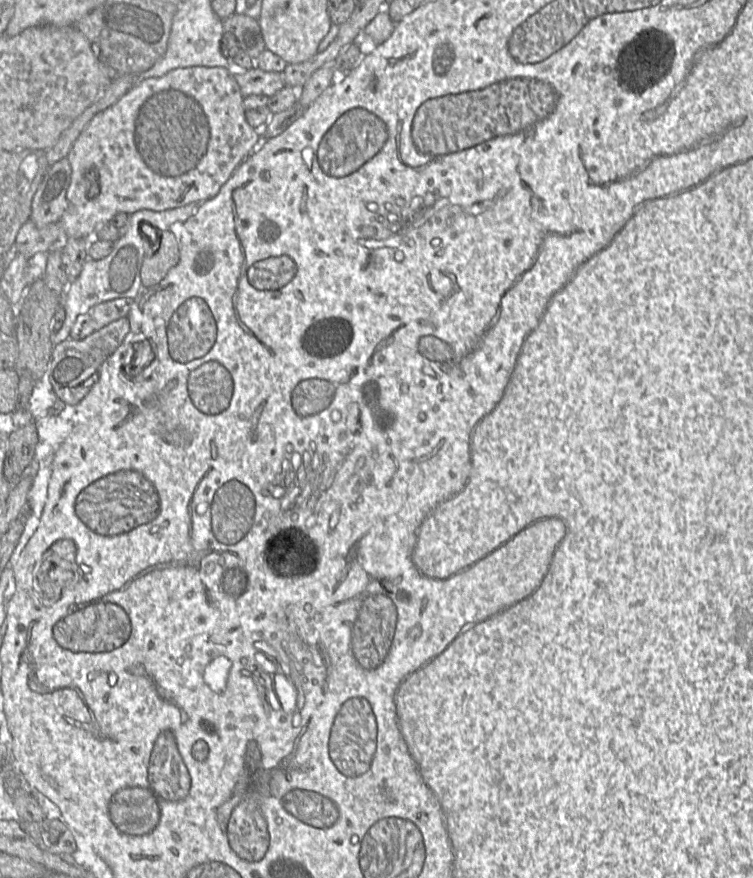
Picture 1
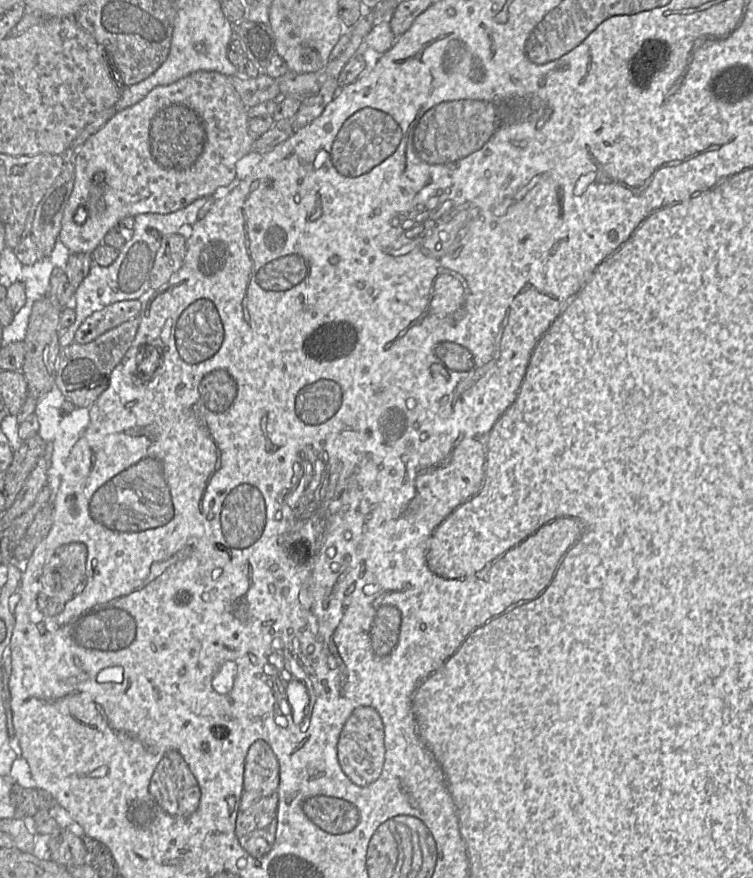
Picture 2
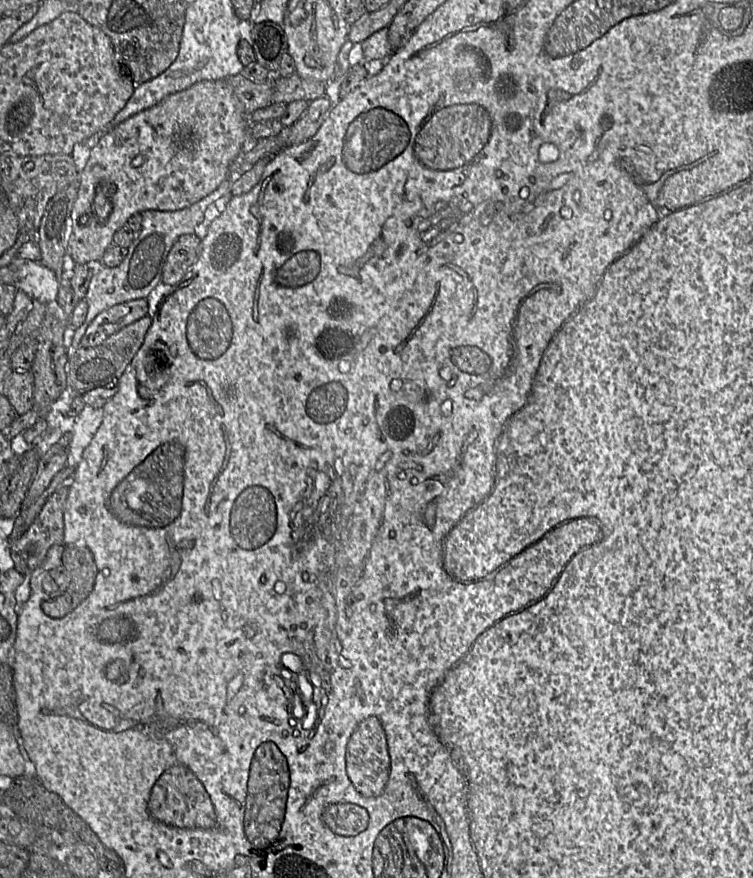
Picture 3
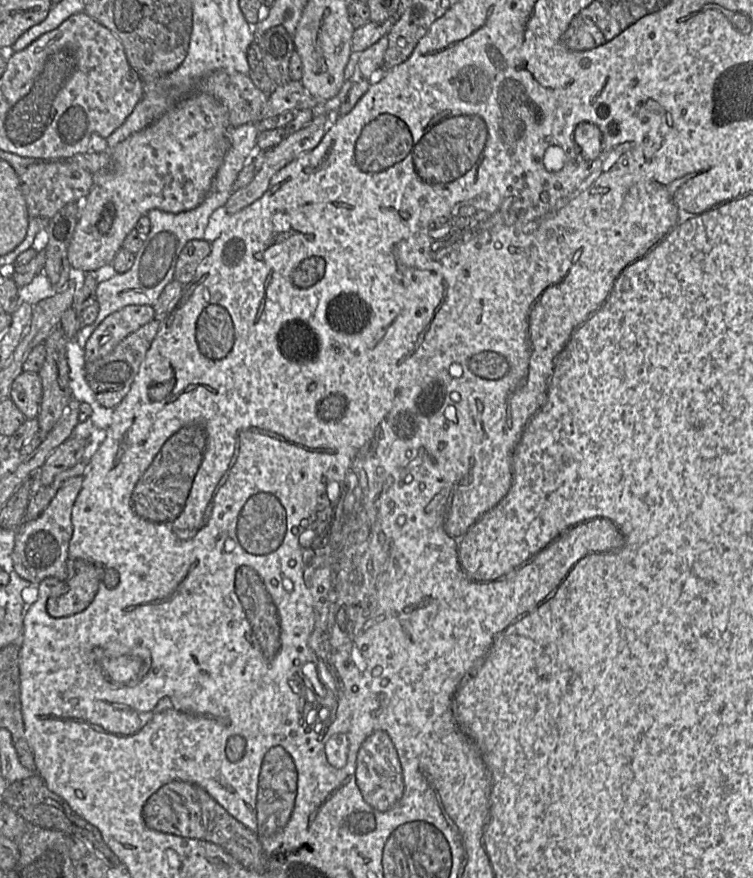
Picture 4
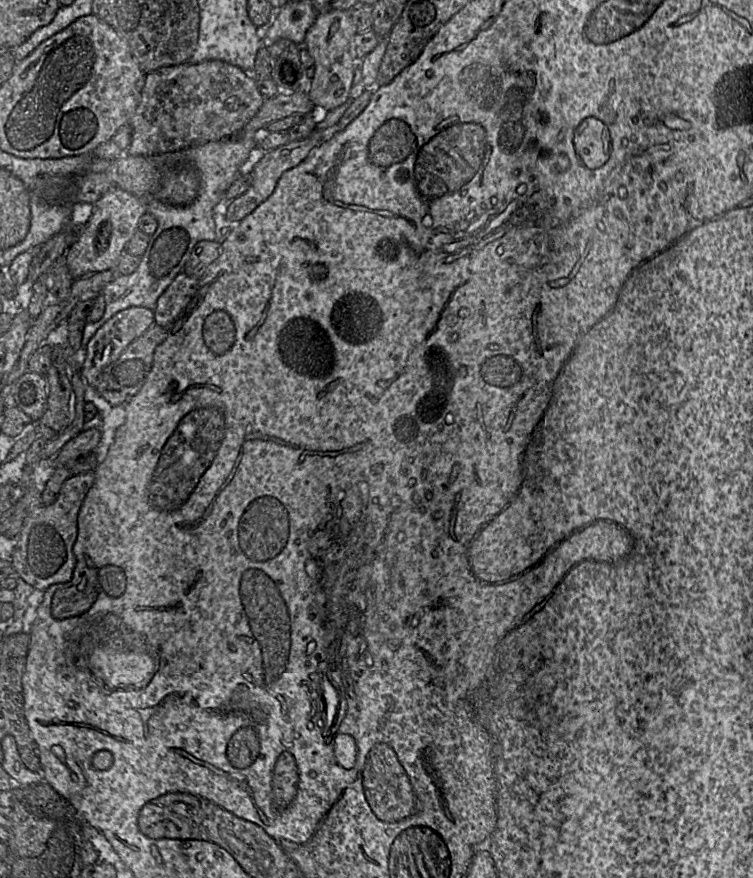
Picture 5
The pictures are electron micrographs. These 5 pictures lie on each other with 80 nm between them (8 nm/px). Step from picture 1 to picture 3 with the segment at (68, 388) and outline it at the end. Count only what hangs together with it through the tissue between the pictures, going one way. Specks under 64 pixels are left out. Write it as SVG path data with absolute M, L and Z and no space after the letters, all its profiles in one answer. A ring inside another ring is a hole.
M147 315L109 336L98 346L92 348L80 346L75 351L73 347L69 347L66 364L67 385L77 393L77 396L81 396L87 405L102 408L117 392L119 380L142 346L151 323L152 320Z

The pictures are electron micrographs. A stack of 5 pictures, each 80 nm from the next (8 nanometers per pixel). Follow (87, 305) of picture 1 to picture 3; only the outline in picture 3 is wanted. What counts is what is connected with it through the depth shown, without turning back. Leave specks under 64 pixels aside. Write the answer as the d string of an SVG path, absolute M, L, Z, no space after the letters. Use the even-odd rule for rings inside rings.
M232 171L232 175L223 181L217 189L215 189L212 193L208 194L206 197L202 198L198 202L192 204L189 207L176 210L176 211L160 211L160 210L146 210L141 212L143 221L142 221L142 229L139 235L135 238L135 240L131 243L131 245L127 248L128 253L122 263L117 267L103 267L99 271L95 272L91 278L87 294L85 296L85 301L88 305L88 311L86 318L82 325L76 329L74 333L74 337L72 339L72 345L70 347L79 348L81 338L85 334L88 326L95 319L95 317L101 313L102 311L127 301L135 300L135 299L146 299L146 297L150 294L150 292L162 281L162 274L164 265L166 263L167 256L173 247L176 240L184 234L195 234L196 228L202 223L204 220L204 213L206 208L218 200L219 198L224 197L225 195L230 195L232 179L235 177L235 171Z

